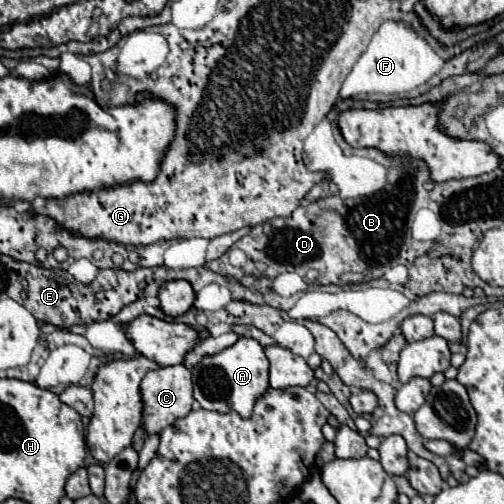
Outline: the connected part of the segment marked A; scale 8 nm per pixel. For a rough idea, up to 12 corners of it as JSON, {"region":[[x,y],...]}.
{"region":[[241,337],[193,369],[195,399],[247,419],[269,389],[263,347]]}

